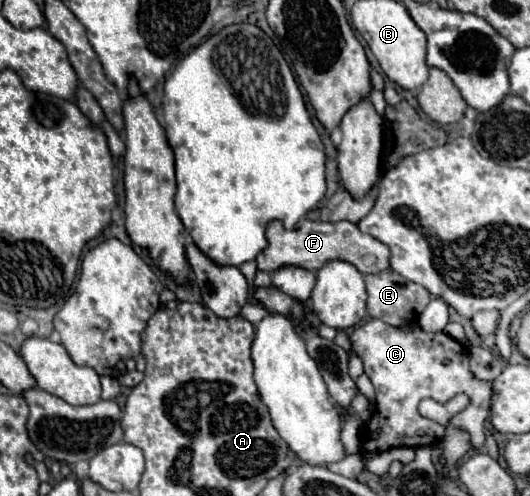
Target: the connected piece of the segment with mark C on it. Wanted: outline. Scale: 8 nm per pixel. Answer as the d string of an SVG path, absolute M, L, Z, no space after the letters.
M368 320L366 324L358 326L352 334L350 340L354 344L354 352L362 358L364 362L364 372L368 374L368 378L374 384L376 390L376 410L372 414L372 418L362 426L362 456L364 458L374 458L386 450L390 450L392 446L424 446L424 444L432 444L436 438L444 438L446 428L434 420L424 418L418 412L418 404L424 398L432 398L440 404L446 404L448 400L452 400L456 394L464 392L470 396L470 404L458 412L456 416L450 418L450 424L466 430L470 434L470 444L474 450L478 450L480 446L484 446L486 442L486 434L484 434L484 422L490 414L490 404L492 404L492 382L486 380L478 380L468 364L468 350L454 338L450 338L444 332L438 334L430 334L424 330L400 330L388 324L382 324L382 320Z

